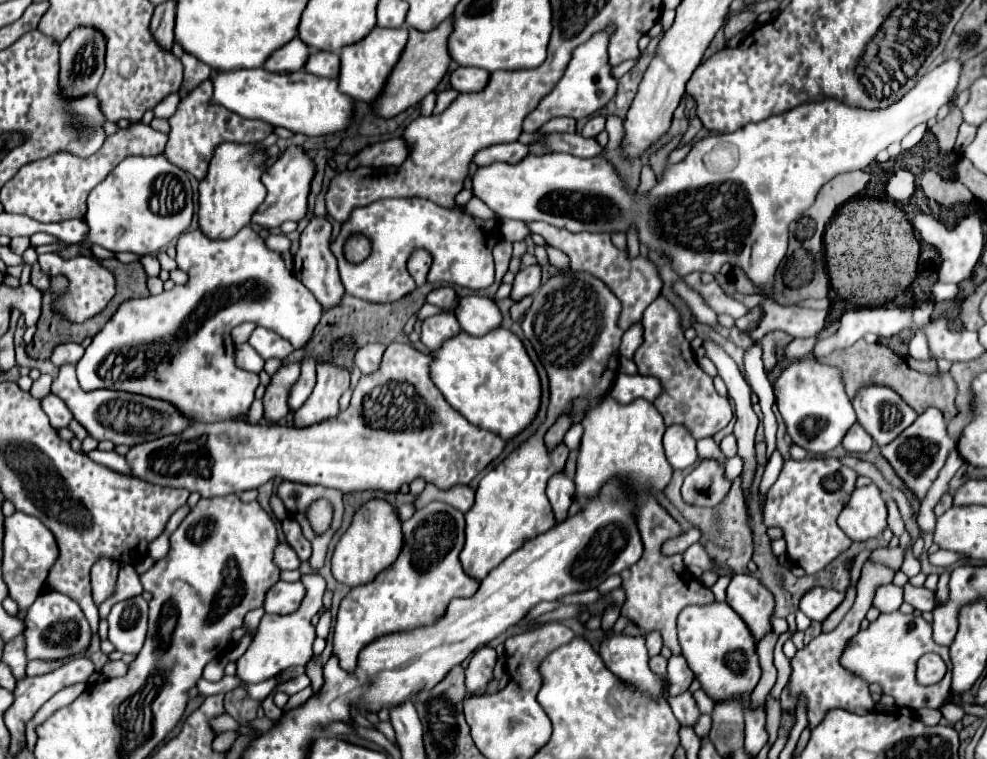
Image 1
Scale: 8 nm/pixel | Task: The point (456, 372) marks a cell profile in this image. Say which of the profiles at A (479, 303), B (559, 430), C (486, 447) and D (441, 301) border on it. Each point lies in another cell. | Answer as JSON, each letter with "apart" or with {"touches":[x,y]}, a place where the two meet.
{"A":{"touches":[481,334]},"B":"apart","C":{"touches":[455,408]},"D":"apart"}

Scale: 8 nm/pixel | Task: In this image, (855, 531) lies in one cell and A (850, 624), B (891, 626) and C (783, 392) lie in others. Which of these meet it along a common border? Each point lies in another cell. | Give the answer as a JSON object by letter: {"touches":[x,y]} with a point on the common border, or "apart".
{"A":"apart","B":"apart","C":"apart"}

